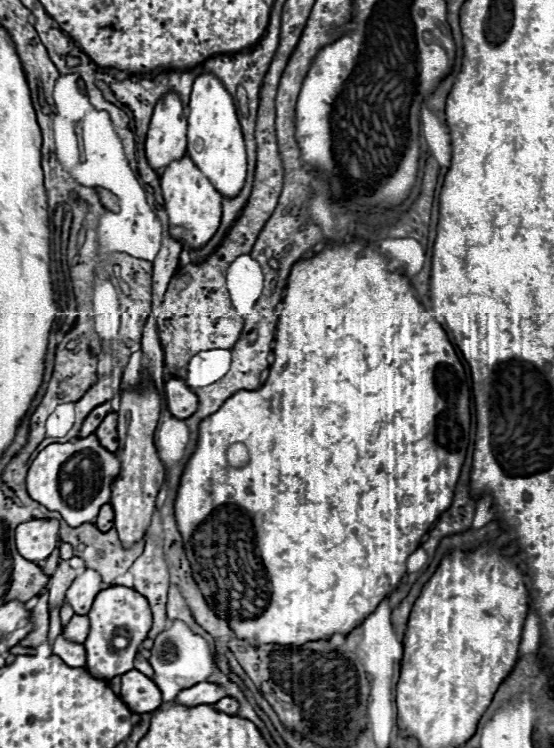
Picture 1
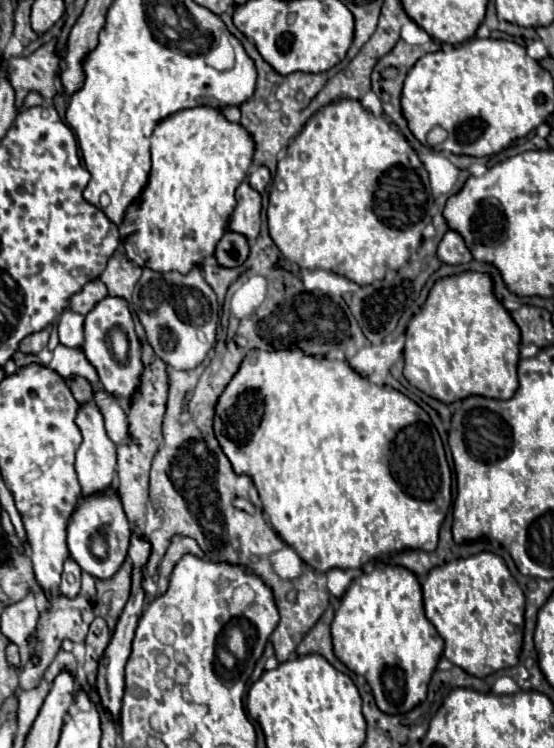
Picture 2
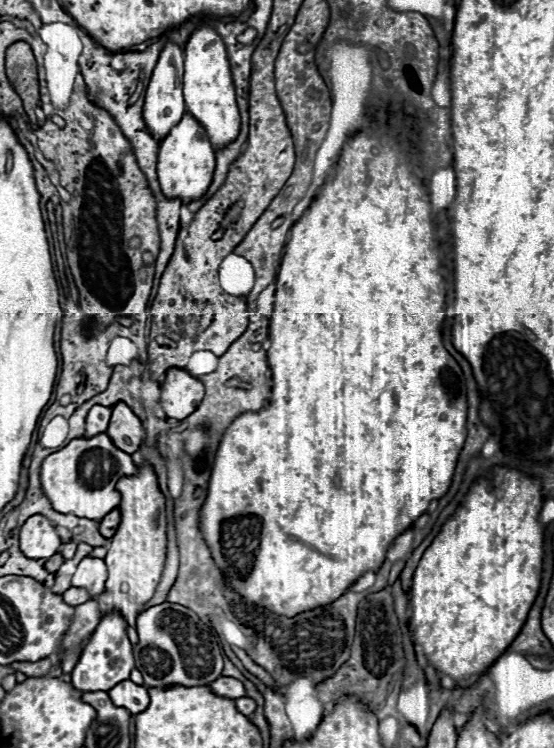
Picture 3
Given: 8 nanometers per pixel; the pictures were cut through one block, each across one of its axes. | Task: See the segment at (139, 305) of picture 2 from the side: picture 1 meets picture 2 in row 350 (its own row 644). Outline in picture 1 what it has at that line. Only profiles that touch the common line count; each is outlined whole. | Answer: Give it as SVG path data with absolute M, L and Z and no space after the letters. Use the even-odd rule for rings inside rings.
M172 622L154 642L154 648L150 650L150 664L156 672L154 682L162 690L162 700L170 702L176 698L176 694L184 688L190 688L198 682L204 682L212 674L212 652L208 642L194 634L184 622Z

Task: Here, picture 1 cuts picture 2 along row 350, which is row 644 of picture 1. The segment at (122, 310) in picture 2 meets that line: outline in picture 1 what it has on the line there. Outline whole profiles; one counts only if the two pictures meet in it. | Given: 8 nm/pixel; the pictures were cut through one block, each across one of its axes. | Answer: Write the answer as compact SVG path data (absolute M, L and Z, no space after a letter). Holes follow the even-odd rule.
M110 586L110 588L104 588L104 590L98 592L98 596L92 604L92 610L88 612L88 618L90 618L90 634L84 642L86 670L94 678L106 678L106 680L132 670L138 648L144 642L144 638L148 636L148 630L150 630L150 624L152 624L148 600L142 594L134 592L132 588ZM114 636L126 636L128 646L124 650L114 650L112 648L112 638Z

